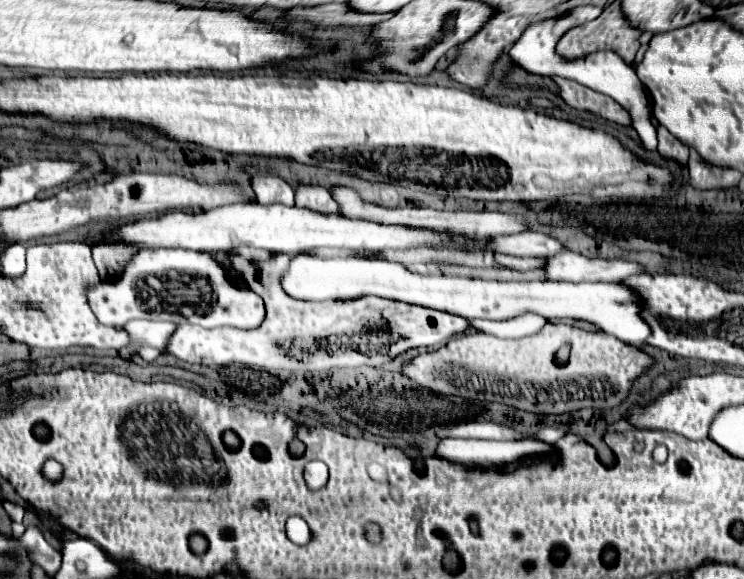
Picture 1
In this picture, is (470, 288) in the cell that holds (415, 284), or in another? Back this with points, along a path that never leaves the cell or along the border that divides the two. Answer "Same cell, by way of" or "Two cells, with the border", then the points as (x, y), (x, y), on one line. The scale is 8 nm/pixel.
Same cell, by way of (443, 286)

